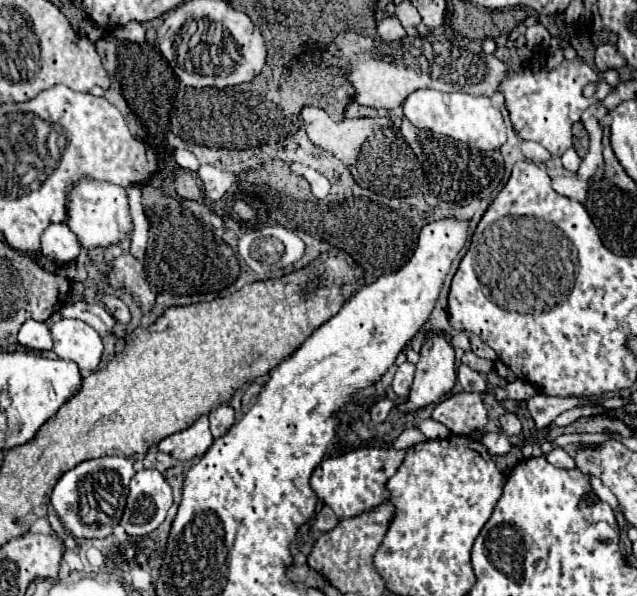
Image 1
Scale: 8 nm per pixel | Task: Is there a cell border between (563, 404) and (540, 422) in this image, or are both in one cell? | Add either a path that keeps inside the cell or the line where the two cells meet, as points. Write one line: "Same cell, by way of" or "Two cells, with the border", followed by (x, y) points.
Same cell, by way of (551, 414)

